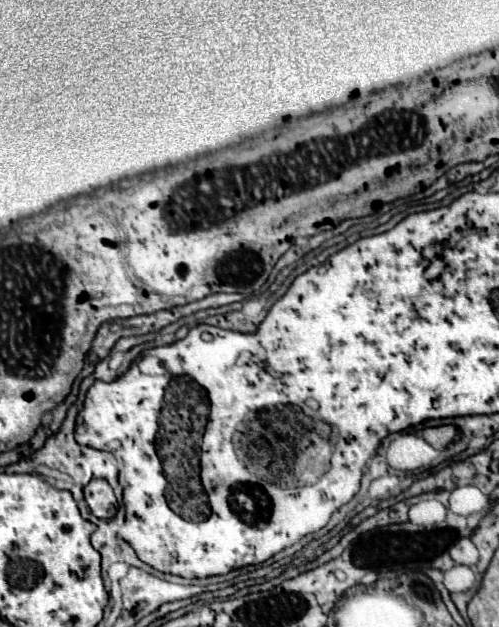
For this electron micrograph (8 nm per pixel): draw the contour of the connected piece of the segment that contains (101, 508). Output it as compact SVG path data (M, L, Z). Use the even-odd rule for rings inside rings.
M91 480L85 486L85 502L97 518L113 518L117 514L117 498L107 480Z

